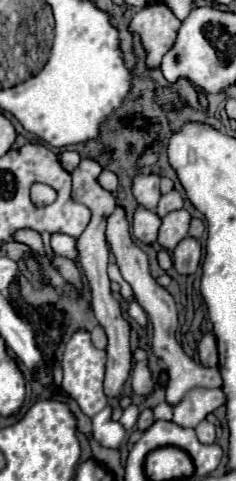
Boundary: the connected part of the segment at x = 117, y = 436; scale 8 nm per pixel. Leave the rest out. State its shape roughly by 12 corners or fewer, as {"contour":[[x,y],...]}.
{"contour":[[112,404],[92,416],[94,440],[118,448],[126,436]]}

